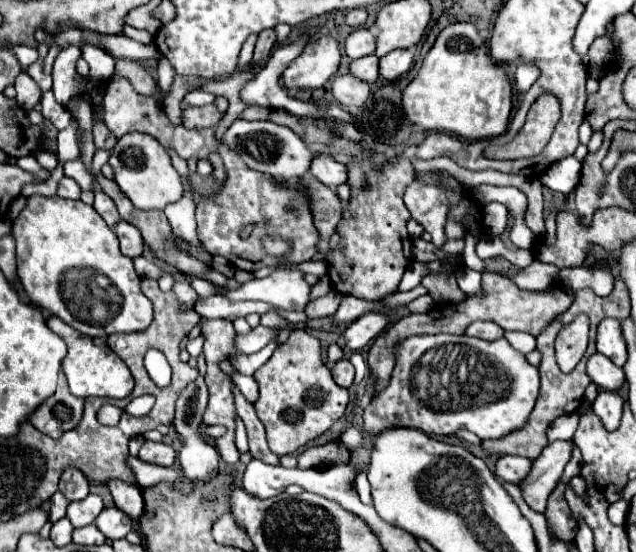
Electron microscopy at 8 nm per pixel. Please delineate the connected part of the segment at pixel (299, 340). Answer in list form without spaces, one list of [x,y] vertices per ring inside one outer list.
[[[294,329],[288,341],[276,347],[272,357],[254,373],[254,379],[260,387],[254,409],[266,427],[268,447],[276,455],[294,453],[330,429],[332,423],[344,415],[350,399],[348,389],[336,385],[330,369],[324,365],[320,341],[306,329]]]

